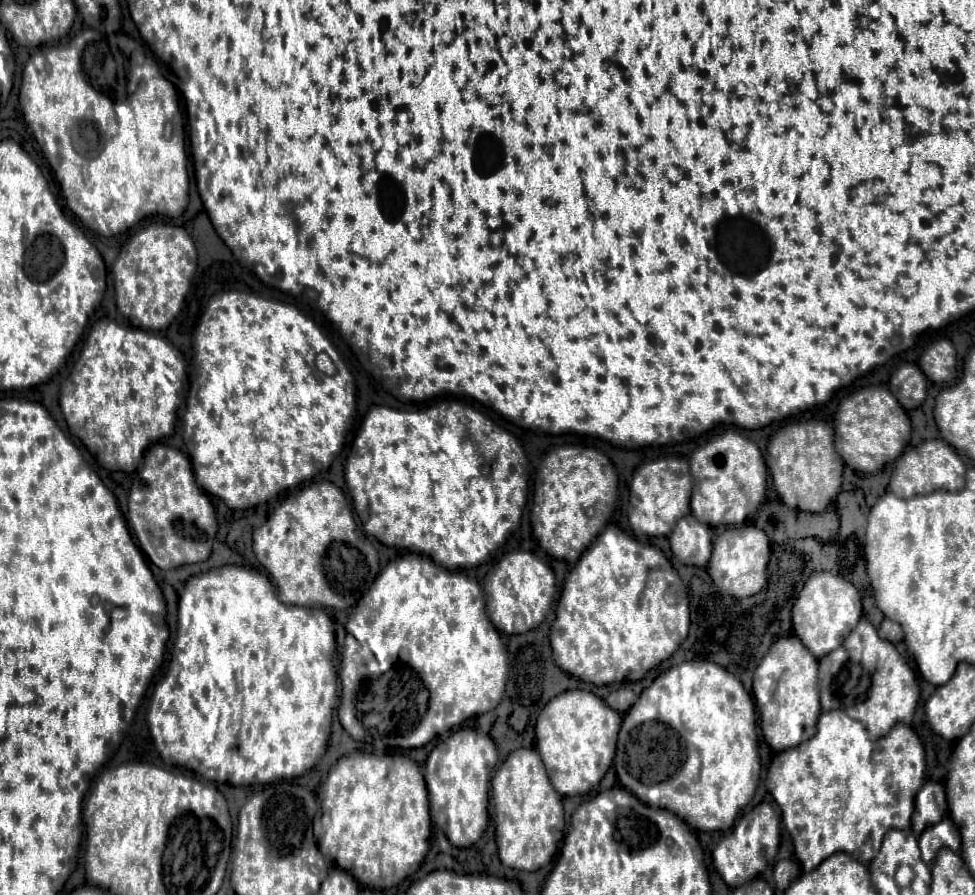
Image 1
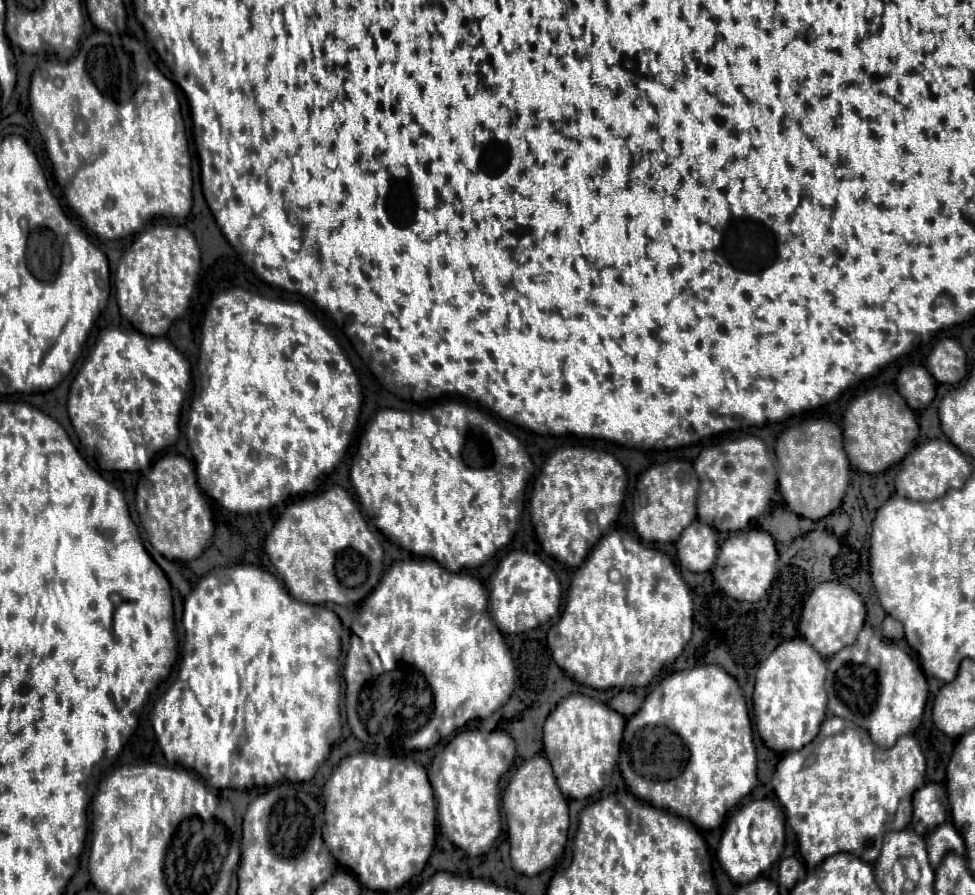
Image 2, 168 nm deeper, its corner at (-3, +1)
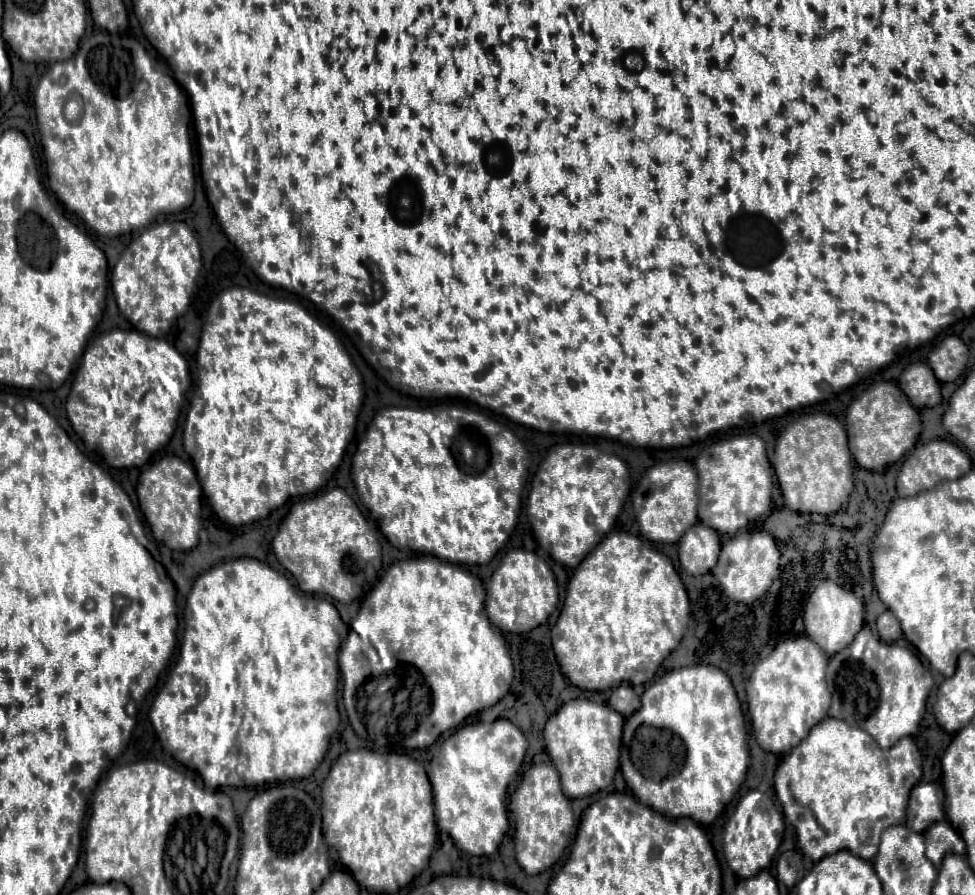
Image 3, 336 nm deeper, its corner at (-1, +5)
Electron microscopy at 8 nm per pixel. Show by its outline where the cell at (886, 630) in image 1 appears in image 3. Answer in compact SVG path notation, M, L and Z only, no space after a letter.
M885 611L877 617L877 631L879 631L881 641L885 641L885 643L893 643L899 637L903 637L903 631L891 611Z

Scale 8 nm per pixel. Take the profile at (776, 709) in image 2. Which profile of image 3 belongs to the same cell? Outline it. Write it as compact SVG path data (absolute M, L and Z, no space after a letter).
M801 635L779 643L771 655L755 665L747 685L747 703L753 733L761 749L785 755L801 743L813 725L827 717L831 703L831 695L825 685L827 659L829 657L817 647L817 643Z

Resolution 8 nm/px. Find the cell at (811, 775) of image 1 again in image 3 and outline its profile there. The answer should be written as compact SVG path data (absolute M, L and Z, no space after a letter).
M825 717L779 763L775 771L775 793L783 805L785 830L794 828L803 855L819 861L825 855L845 849L869 861L877 853L881 833L891 825L903 823L909 791L919 783L919 779L921 753L911 737L901 739L891 749L881 749L875 739L859 727L851 727L841 719Z

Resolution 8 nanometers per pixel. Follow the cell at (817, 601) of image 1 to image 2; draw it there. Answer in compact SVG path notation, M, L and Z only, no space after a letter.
M825 581L813 589L813 593L807 597L801 613L801 623L799 623L799 633L823 655L831 657L843 647L855 643L857 633L861 631L865 623L865 603L863 599L845 585Z

